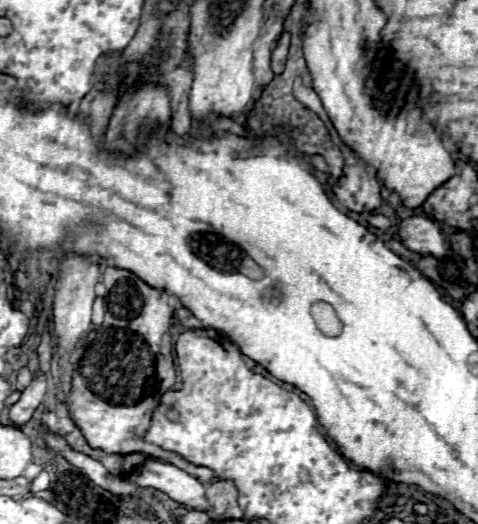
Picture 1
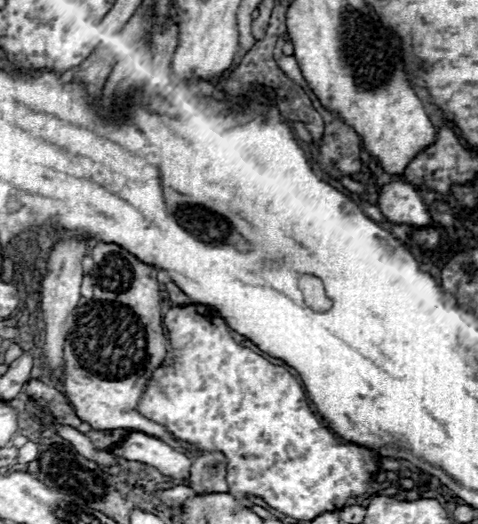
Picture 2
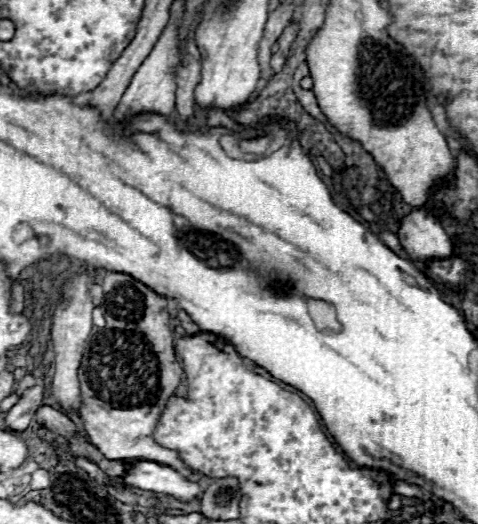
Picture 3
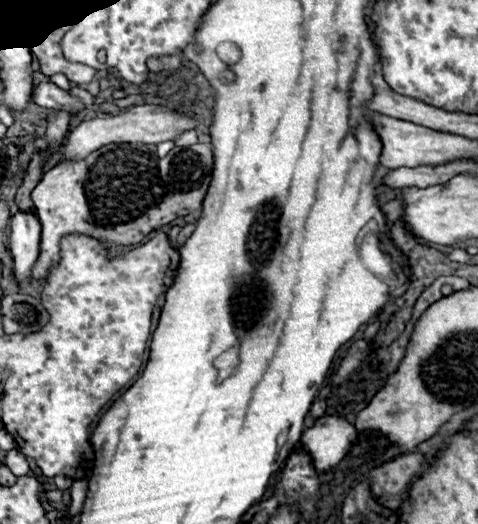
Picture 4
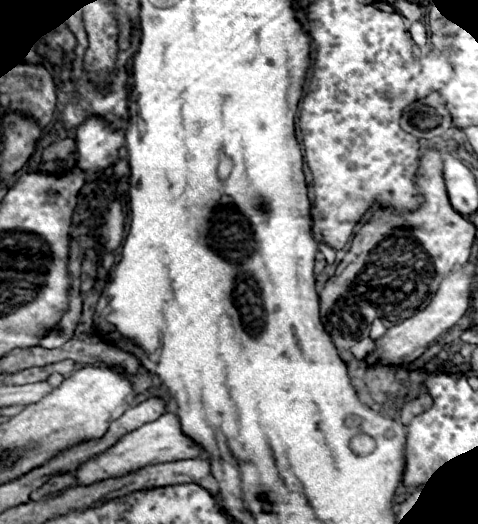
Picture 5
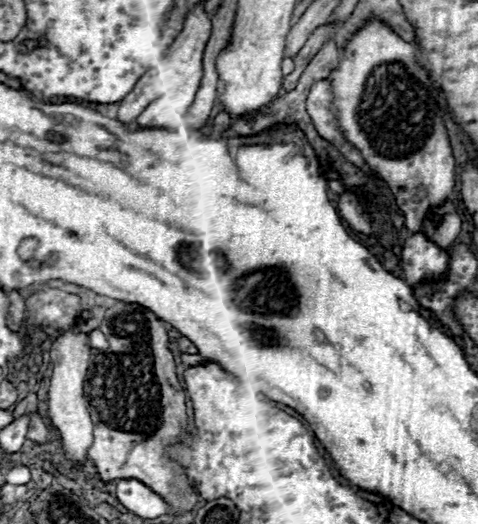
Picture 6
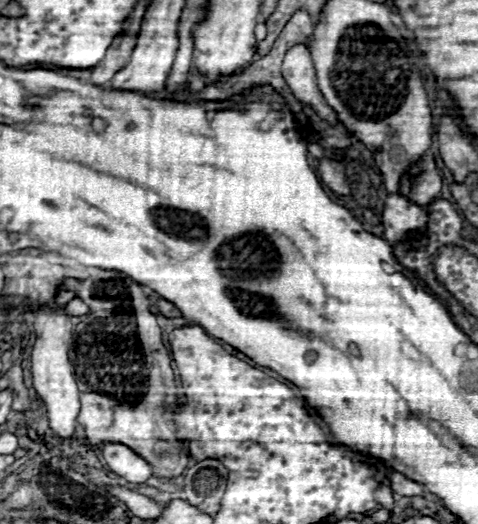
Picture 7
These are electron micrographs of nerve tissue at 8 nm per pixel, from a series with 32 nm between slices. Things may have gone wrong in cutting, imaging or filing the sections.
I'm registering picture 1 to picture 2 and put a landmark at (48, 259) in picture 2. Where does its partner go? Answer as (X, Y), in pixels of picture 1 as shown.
(59, 287)

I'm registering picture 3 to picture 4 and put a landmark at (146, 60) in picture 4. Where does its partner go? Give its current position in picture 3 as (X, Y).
(8, 315)

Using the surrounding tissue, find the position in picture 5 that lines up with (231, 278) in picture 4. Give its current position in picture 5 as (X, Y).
(257, 243)

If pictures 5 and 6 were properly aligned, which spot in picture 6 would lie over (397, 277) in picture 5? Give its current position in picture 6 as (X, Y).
(122, 391)

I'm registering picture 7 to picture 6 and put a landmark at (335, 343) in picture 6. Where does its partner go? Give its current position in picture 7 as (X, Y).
(320, 307)

